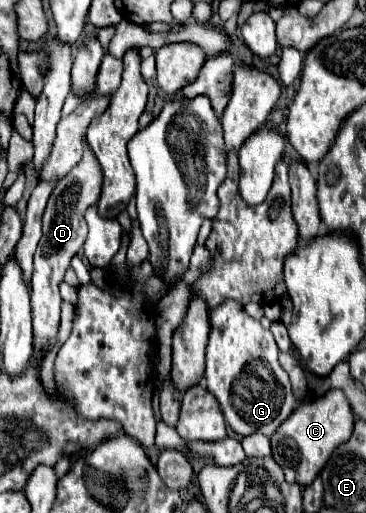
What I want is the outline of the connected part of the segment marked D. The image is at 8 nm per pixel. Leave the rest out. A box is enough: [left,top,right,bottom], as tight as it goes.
[32,144,102,368]

